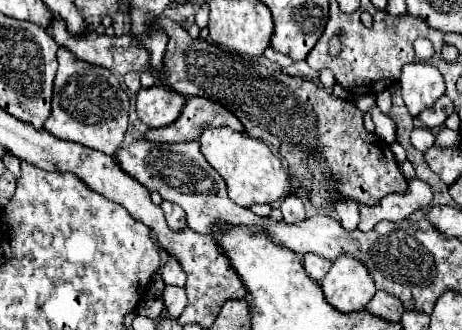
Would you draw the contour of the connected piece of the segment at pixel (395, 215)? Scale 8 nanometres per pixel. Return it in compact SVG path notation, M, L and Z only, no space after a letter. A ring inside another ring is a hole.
M420 179L408 181L408 191L402 195L386 195L378 205L360 205L360 231L370 231L378 221L402 221L414 211L430 203L432 191Z

